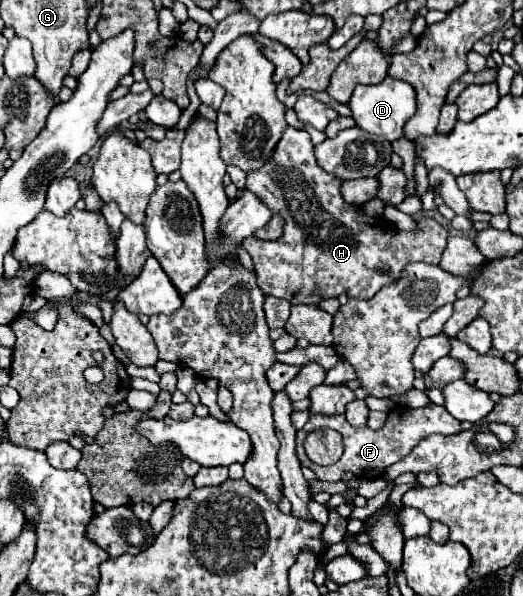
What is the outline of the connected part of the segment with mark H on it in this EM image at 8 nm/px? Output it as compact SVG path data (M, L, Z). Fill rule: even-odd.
M288 127L264 165L258 171L250 171L246 177L246 189L252 191L274 215L284 219L284 235L278 241L258 241L248 237L242 243L242 247L252 255L258 287L264 291L264 295L286 299L292 305L316 305L322 299L336 299L342 293L346 293L348 299L370 299L384 285L400 279L406 265L416 261L438 265L448 239L448 233L440 223L436 223L432 217L422 217L416 221L416 231L400 231L380 217L366 217L358 205L342 201L342 183L318 167L312 149L314 145L304 129Z

